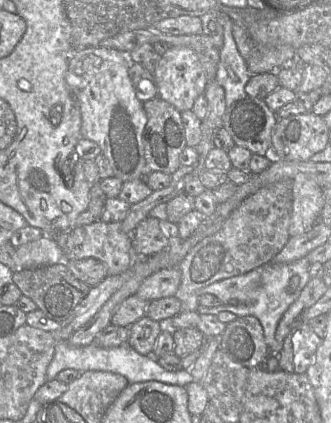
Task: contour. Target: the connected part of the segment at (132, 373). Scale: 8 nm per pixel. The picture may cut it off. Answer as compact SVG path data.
M58 341L55 345L54 357L46 371L46 381L56 379L57 374L65 369L75 369L81 373L85 371L116 373L124 376L129 384L157 381L169 385L186 387L189 383L194 382L189 370L169 372L162 368L153 356L139 354L128 343L121 344L117 347L102 348L94 343L76 347L69 344L68 341Z

